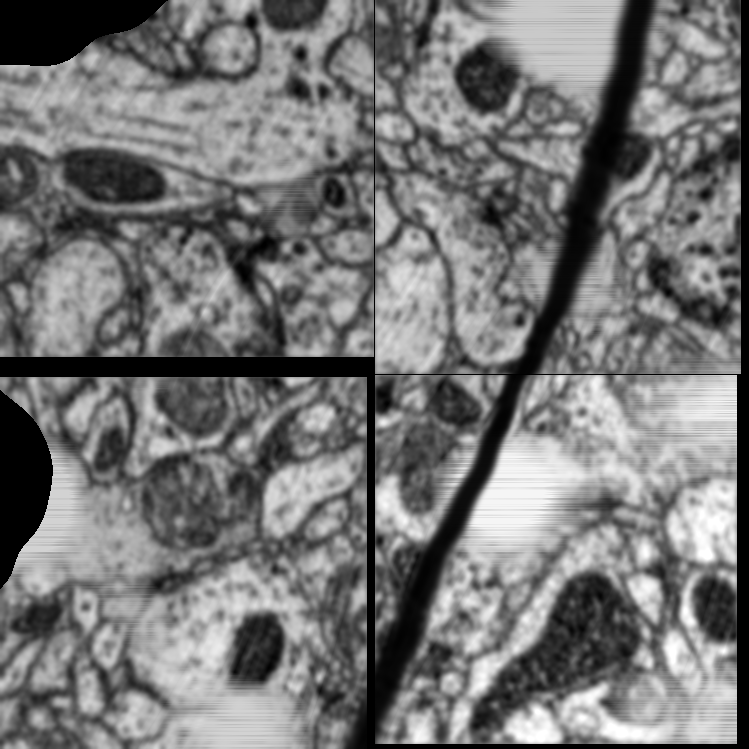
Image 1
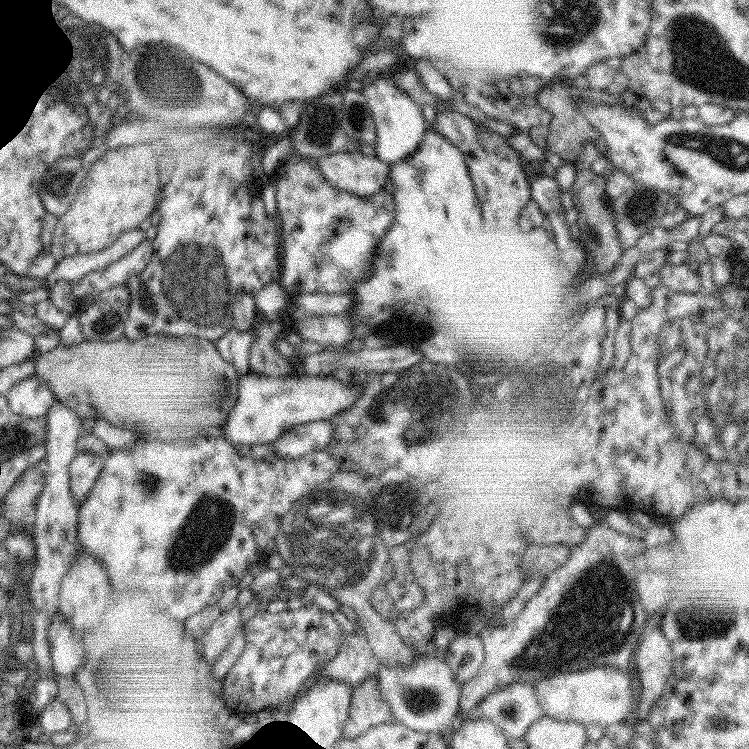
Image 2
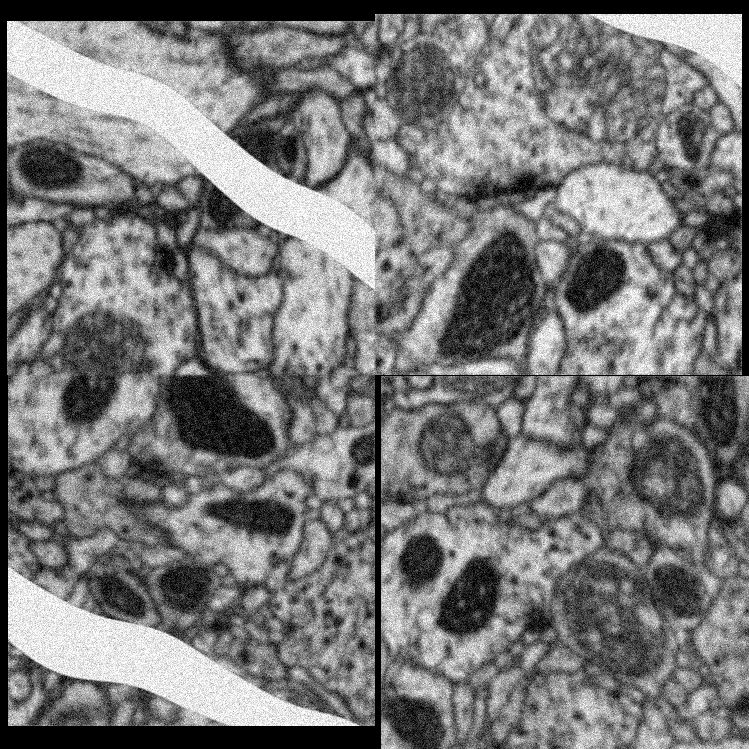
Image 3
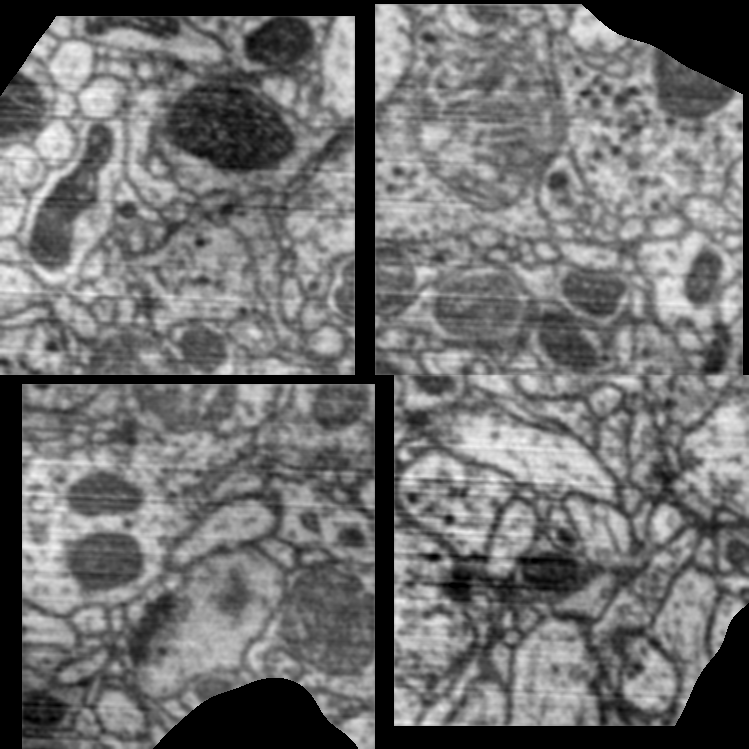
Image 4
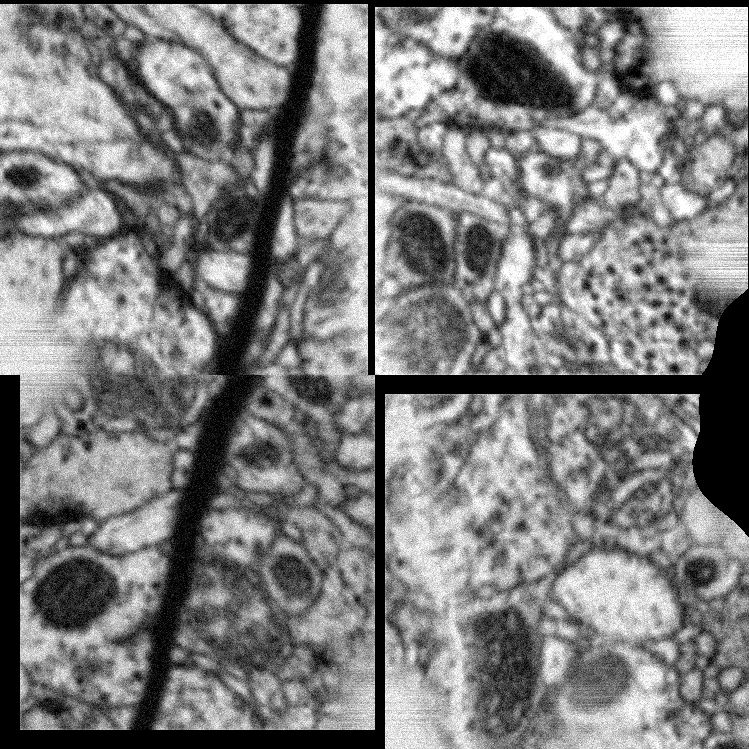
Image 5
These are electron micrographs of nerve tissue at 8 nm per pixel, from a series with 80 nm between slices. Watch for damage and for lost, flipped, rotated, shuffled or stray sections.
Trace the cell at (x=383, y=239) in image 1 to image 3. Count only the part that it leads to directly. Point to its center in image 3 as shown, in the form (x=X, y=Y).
(x=319, y=118)

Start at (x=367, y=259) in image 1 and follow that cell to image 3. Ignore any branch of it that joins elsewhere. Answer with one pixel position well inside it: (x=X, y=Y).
(x=246, y=252)

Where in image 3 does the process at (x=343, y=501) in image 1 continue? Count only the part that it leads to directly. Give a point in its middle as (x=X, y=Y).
(x=568, y=496)

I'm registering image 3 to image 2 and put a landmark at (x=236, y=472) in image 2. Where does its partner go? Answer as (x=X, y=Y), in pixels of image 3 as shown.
(x=505, y=532)

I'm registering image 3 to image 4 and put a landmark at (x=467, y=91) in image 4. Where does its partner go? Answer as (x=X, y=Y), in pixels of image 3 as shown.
(x=611, y=105)

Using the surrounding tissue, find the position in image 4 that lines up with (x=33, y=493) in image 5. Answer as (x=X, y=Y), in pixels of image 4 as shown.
(x=180, y=651)

